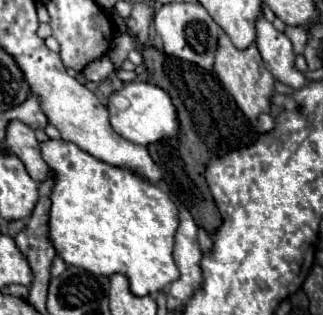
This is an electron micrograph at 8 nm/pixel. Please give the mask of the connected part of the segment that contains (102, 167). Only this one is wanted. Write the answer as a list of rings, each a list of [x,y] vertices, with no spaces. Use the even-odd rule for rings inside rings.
[[[46,141],[40,145],[42,157],[48,167],[56,173],[56,185],[52,189],[52,207],[50,207],[50,239],[56,253],[74,267],[86,269],[96,275],[114,275],[122,273],[130,281],[130,291],[136,297],[156,295],[164,291],[180,271],[174,263],[174,235],[178,229],[178,207],[162,187],[146,183],[140,175],[128,173],[124,169],[112,167],[94,159],[90,153],[82,151],[74,143],[66,141]]]

